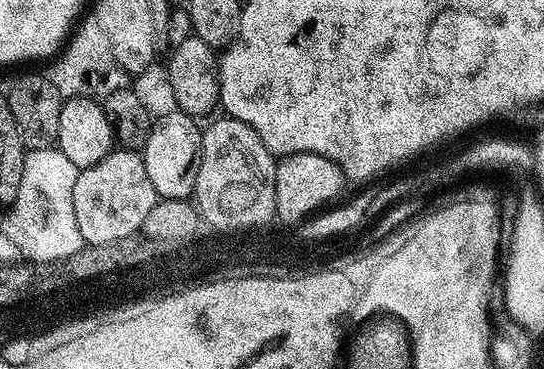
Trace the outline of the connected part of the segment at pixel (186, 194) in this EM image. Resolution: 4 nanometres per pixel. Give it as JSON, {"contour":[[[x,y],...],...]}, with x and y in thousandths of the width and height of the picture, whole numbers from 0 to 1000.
{"contour":[[[324,298],[307,314],[285,320],[270,360],[257,417],[272,458],[272,491],[279,491],[287,523],[300,539],[347,542],[355,531],[371,412],[373,347],[368,333],[364,344],[364,333],[366,325],[358,314]]]}

